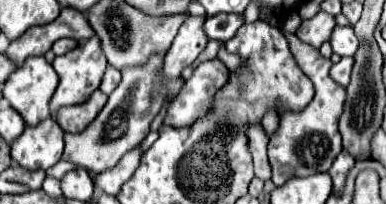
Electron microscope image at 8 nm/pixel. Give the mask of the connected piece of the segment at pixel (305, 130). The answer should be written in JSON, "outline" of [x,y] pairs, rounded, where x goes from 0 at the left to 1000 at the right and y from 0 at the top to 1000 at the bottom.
{"outline":[[[741,167],[751,245],[777,324],[777,343],[808,392],[813,412],[813,480],[782,549],[736,549],[725,559],[725,627],[699,676],[694,706],[694,775],[705,814],[705,892],[715,912],[731,912],[762,863],[808,863],[819,843],[850,843],[865,775],[886,735],[881,647],[876,647],[876,578],[891,529],[896,490],[896,431],[876,422],[855,382],[855,324],[860,294],[839,284],[824,235],[798,225],[793,206],[772,196],[762,167]]]}

